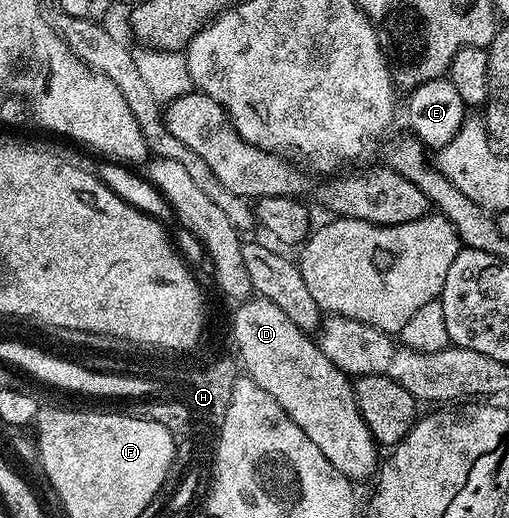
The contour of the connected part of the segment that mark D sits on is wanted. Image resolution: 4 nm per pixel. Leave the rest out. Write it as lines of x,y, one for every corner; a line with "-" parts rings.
249,298
239,305
232,316
239,362
247,379
253,380
330,458
330,466
353,482
371,477
378,468
378,445
358,410
356,389
347,372
342,371
326,354
319,343
304,332
274,302

